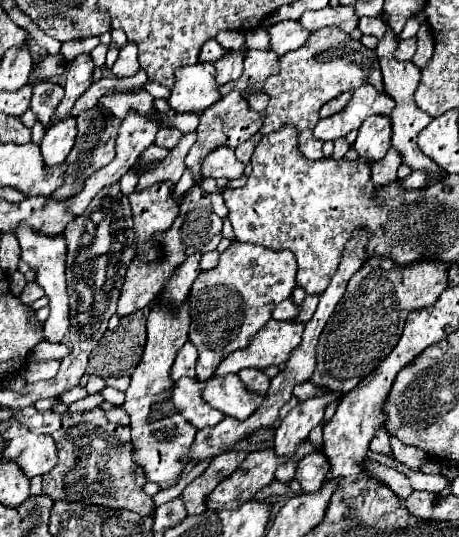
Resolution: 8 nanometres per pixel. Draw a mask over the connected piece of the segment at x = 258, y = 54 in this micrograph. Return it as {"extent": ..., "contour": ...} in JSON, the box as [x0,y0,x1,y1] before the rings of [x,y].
{"extent":[222,50,280,94],"contour":[[[246,50],[244,72],[238,80],[222,86],[222,94],[238,90],[240,94],[262,92],[262,84],[268,76],[280,72],[280,56],[272,50]]]}

